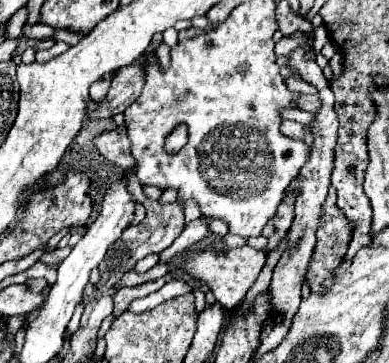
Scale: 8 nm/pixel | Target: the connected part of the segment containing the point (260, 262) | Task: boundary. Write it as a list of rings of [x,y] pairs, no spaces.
[[[251,246],[231,248],[231,252],[225,252],[225,250],[215,252],[213,248],[199,248],[199,250],[191,250],[189,254],[185,254],[181,262],[181,270],[189,278],[201,280],[203,284],[207,284],[209,290],[215,294],[217,302],[223,304],[227,310],[233,310],[245,298],[247,290],[253,286],[263,266],[265,266],[265,254]]]

